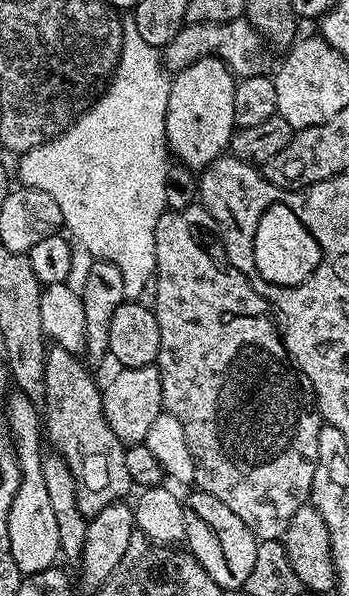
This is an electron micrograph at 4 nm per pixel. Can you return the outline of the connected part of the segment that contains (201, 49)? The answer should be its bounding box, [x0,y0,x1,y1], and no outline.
[162,17,273,79]

